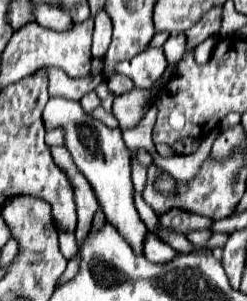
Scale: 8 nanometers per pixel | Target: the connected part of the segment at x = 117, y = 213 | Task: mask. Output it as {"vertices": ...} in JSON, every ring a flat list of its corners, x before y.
{"vertices":[[65,97,49,99,43,111,43,123,47,129,65,129,65,147,69,149,77,169,91,183,107,221,113,223,121,237,125,237,125,241,129,241,129,245,133,245,133,249,137,249,137,253,143,255,143,245,149,229,141,221,135,207,135,189,131,181,131,151,123,143,121,129,107,127,105,123,87,115,77,101,69,101]]}

